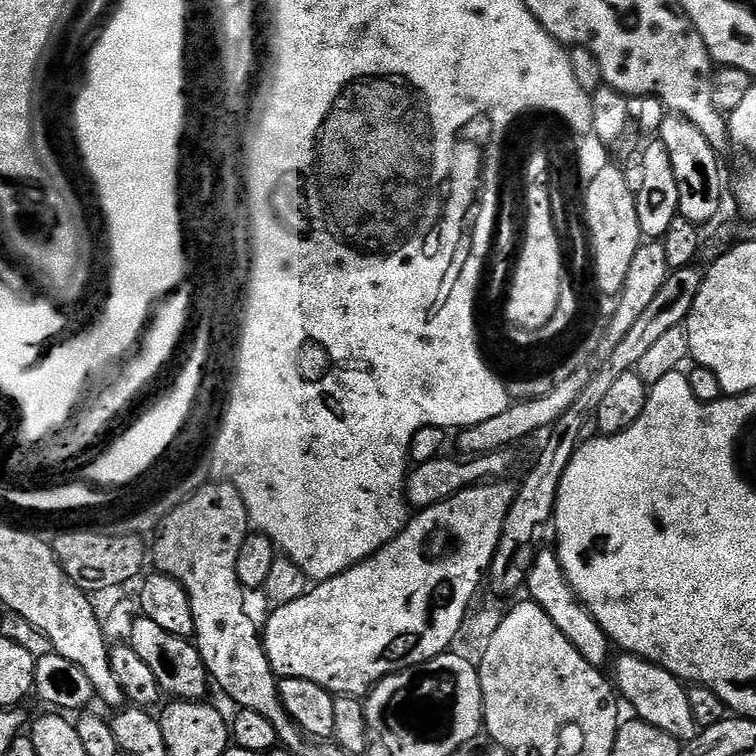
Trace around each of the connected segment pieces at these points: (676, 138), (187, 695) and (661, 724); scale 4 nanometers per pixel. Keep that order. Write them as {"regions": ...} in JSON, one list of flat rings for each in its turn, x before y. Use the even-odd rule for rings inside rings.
{"regions":[[[668,114,662,122,658,135,659,140,670,150,670,162,674,165,674,178,678,178,678,206,682,218,690,218,697,226,710,222,726,195,724,176,720,173,718,150,710,146,710,142,694,122,690,122,679,114]],[[142,614,137,615,132,622,132,628,126,633,127,643,132,645,134,654,150,666,154,678,158,678,161,693,172,695,172,698,200,702,205,699,210,688,210,677,200,660,200,652,191,639,170,634,170,630,162,630,155,622,150,622]],[[624,654,621,657,620,661,618,661,619,659,615,661,617,664,614,684,623,703,625,705,628,703,636,711,633,713,639,719,645,720,650,726,658,726,658,730,666,730,666,734,670,734,674,739,681,742,695,740,698,729,694,722,694,714,690,710,688,688,680,679,674,674,670,674,662,666,643,660,641,656]]]}

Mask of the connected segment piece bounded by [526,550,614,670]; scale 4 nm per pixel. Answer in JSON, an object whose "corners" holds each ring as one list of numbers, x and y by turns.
{"corners":[[537,551,528,571,526,592,533,604,542,606,542,610,546,610,550,622,554,622,554,626,558,626,558,630,562,630,562,634,566,634,566,642,570,642,570,646,574,646,574,650,578,650,578,654,582,654,582,658,586,658,586,662,590,662,590,666,601,670,607,669,608,659,610,659,609,664,613,659,613,645,602,630,602,626,598,626,598,622,594,622,594,618,586,610,586,606,581,604,580,599,574,594,555,551]]}

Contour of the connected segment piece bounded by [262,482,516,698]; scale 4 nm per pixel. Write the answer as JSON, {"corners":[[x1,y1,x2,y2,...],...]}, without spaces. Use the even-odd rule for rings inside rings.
{"corners":[[508,482,475,484,472,488,467,488,446,498,446,502,438,502,438,506,419,509,409,519,408,525,390,543,376,551,373,556,358,562,353,568,334,578,313,583,302,598,298,598,294,602,275,605,271,609,273,612,269,614,268,621,262,624,262,639,266,658,272,669,276,671,277,677,306,678,306,682,318,682,318,686,322,686,327,692,333,693,337,697,364,698,384,677,393,676,395,672,404,672,407,668,416,668,418,665,430,662,449,651,453,647,452,643,455,642,456,635,460,632,460,627,464,624,464,619,468,616,468,607,471,606,476,591,479,590,480,584,482,588,485,583,486,573,498,550,498,542,502,538,502,526,506,522,506,514,512,503,516,501,516,488,504,483]]}

